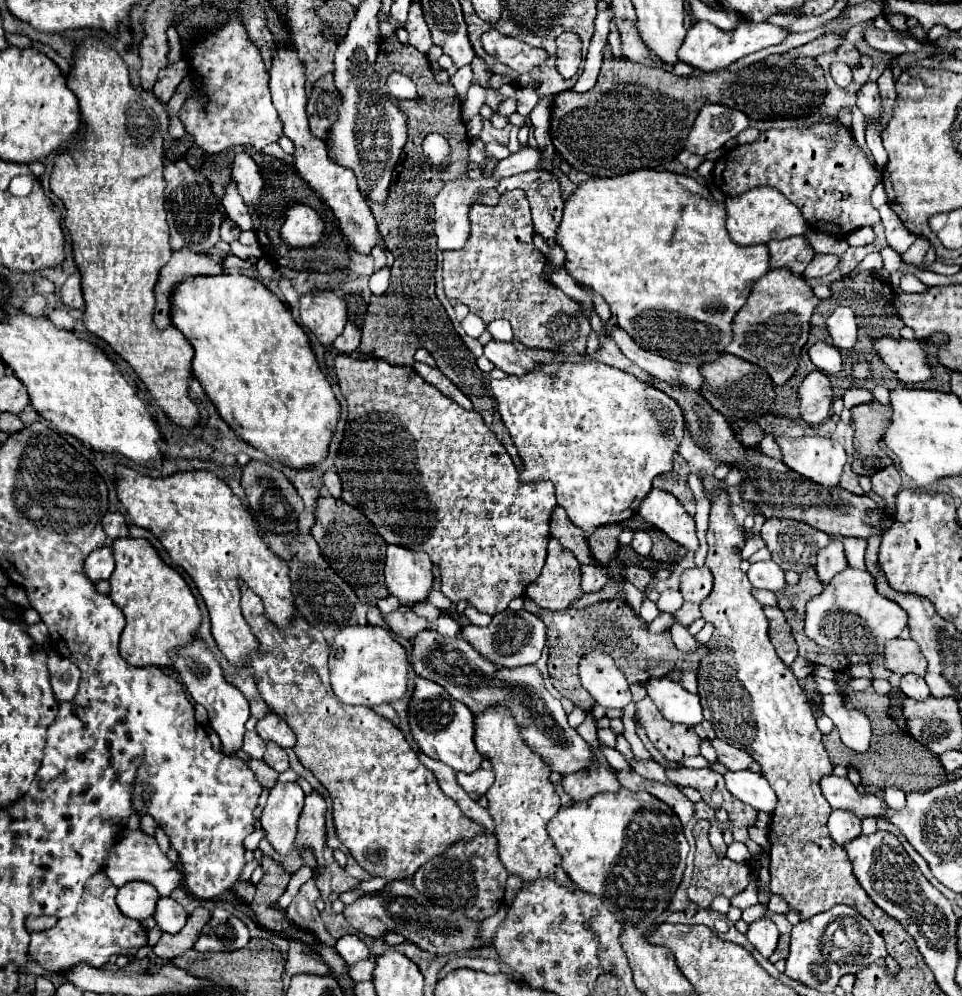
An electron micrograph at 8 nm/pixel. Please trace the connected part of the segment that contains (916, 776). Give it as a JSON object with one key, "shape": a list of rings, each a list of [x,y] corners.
{"shape":[[[868,687],[866,691],[854,693],[852,697],[844,699],[846,707],[852,709],[860,709],[868,715],[870,723],[872,723],[872,745],[865,753],[857,753],[852,749],[846,749],[846,745],[842,743],[838,729],[832,729],[832,733],[824,735],[824,747],[830,755],[830,761],[834,765],[844,765],[844,767],[854,767],[860,775],[862,775],[862,783],[864,785],[874,785],[874,787],[888,787],[894,785],[902,791],[928,791],[940,783],[946,781],[946,771],[944,767],[940,767],[940,761],[936,755],[932,755],[932,751],[928,751],[926,747],[922,747],[920,743],[916,743],[906,731],[902,731],[890,717],[888,717],[888,707],[890,707],[890,699],[886,695],[878,695],[872,687]]]}

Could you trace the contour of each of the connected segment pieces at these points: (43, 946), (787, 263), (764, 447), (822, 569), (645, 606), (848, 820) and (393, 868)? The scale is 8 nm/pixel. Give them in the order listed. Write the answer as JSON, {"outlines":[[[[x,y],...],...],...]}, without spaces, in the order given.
{"outlines":[[[[104,871],[92,875],[84,887],[84,895],[72,917],[58,919],[56,927],[52,929],[30,933],[30,957],[48,973],[60,975],[72,971],[80,963],[86,963],[90,967],[102,967],[114,953],[144,947],[146,931],[138,921],[128,919],[120,913],[116,905],[116,891],[118,889],[104,875]]],[[[802,235],[772,241],[768,243],[768,249],[770,249],[770,269],[784,267],[790,269],[794,275],[802,275],[802,271],[814,257],[814,249]]],[[[764,435],[762,441],[760,441],[756,447],[758,447],[764,455],[774,457],[774,459],[780,459],[780,451],[778,451],[778,447],[776,447],[776,443],[774,443],[774,439],[772,439],[770,435]]],[[[832,539],[830,545],[824,551],[820,551],[818,563],[816,563],[814,569],[818,573],[820,583],[826,585],[834,575],[842,573],[846,567],[848,567],[848,563],[846,563],[846,557],[844,557],[842,541],[840,539]]],[[[644,597],[644,601],[642,601],[642,607],[640,607],[640,617],[644,619],[644,621],[654,621],[656,617],[658,617],[658,607],[654,605],[654,601],[650,601],[648,597]]],[[[832,811],[828,819],[828,829],[830,829],[830,837],[840,847],[844,847],[862,833],[862,821],[856,819],[856,815],[848,815],[848,811]]],[[[240,581],[242,591],[242,615],[250,625],[254,637],[258,639],[258,651],[252,655],[250,663],[254,669],[254,681],[262,699],[268,707],[284,719],[296,735],[296,755],[300,763],[314,773],[314,777],[326,787],[332,799],[332,815],[338,839],[348,847],[352,857],[370,875],[386,877],[388,881],[410,881],[420,865],[430,861],[440,851],[448,849],[456,839],[472,839],[484,829],[468,819],[454,799],[444,795],[434,773],[418,761],[416,751],[408,745],[404,733],[388,719],[380,717],[362,705],[344,705],[332,691],[328,683],[328,655],[330,647],[320,631],[304,621],[304,617],[294,617],[288,629],[276,627],[264,613],[262,601]]]]}

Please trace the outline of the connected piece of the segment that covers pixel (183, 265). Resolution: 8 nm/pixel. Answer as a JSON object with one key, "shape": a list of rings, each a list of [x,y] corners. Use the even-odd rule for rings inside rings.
{"shape":[[[188,249],[174,251],[170,261],[160,269],[160,277],[154,285],[154,295],[156,295],[154,325],[158,329],[170,325],[170,293],[178,281],[194,275],[220,275],[220,273],[222,267],[202,253],[194,253]]]}

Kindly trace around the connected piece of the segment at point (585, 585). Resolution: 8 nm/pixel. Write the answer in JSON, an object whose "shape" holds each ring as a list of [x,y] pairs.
{"shape":[[[582,565],[582,583],[580,583],[580,589],[584,593],[596,593],[600,591],[606,583],[608,583],[608,571],[620,571],[620,567],[616,565],[610,565],[610,567],[588,567],[588,565]]]}

